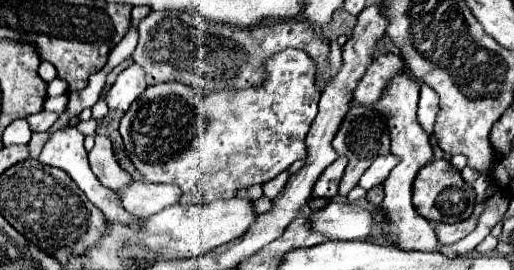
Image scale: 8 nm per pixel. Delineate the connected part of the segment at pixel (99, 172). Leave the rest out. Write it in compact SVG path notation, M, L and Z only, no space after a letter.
M96 136L96 144L94 148L88 152L88 160L90 160L90 168L96 174L96 178L110 190L122 190L126 188L132 178L126 170L120 168L112 144L106 136Z

